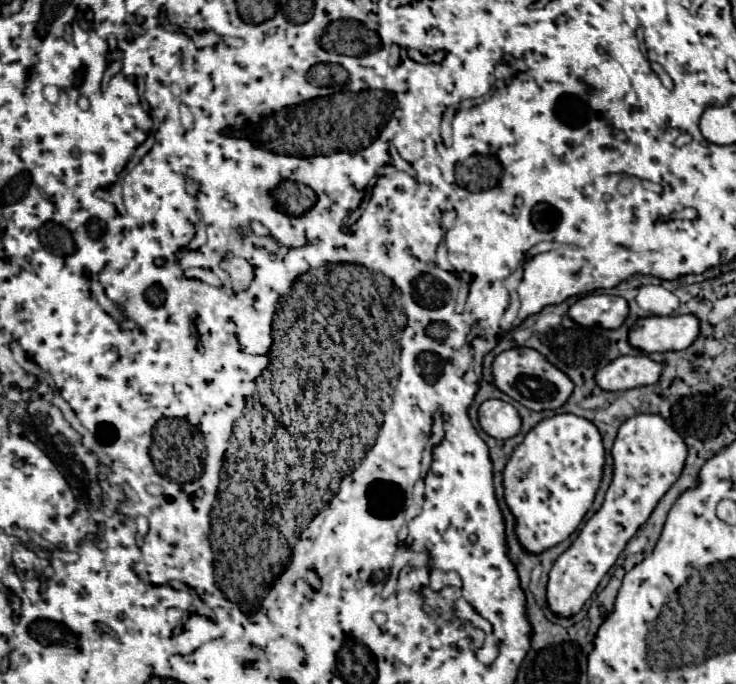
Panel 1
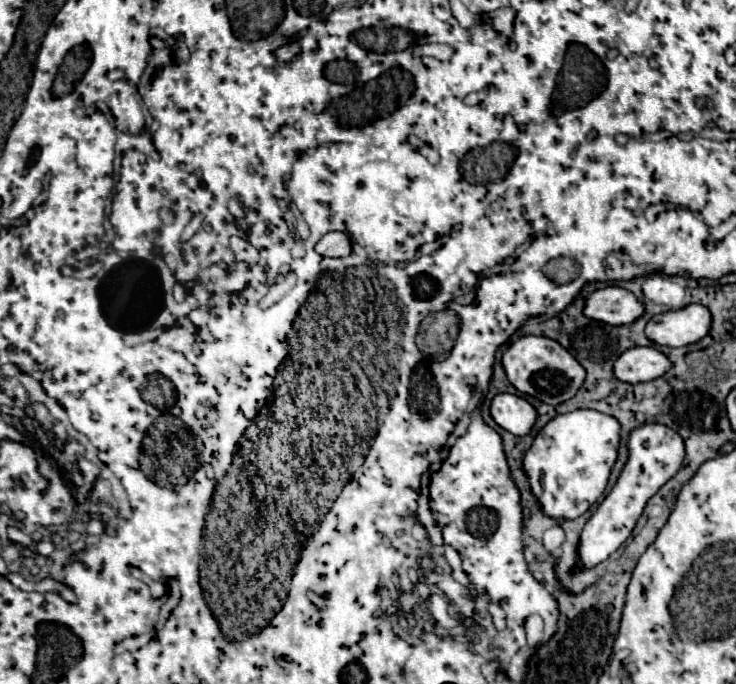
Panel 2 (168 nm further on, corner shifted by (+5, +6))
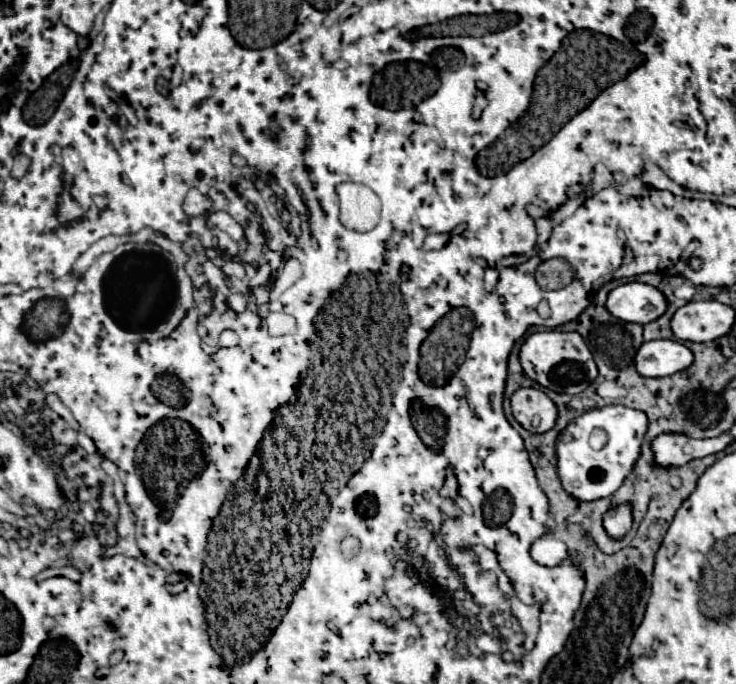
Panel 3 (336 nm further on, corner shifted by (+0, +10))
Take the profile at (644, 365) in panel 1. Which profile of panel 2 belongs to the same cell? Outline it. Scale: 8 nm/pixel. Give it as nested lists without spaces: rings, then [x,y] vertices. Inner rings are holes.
[[[636,346],[626,350],[614,364],[618,380],[628,384],[648,382],[664,376],[670,370],[670,358],[654,346]]]

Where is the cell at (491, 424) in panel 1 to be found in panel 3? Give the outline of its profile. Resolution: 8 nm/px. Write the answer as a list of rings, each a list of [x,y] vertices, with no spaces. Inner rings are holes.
[[[519,388],[511,396],[511,412],[515,420],[533,434],[543,434],[553,428],[557,420],[557,408],[551,398],[537,388]],[[537,418],[537,424],[533,420]]]

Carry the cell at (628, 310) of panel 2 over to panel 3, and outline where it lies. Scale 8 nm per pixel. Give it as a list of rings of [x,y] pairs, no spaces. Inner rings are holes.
[[[627,282],[609,292],[605,306],[611,310],[611,314],[615,314],[615,318],[623,322],[647,324],[665,312],[667,300],[657,288],[649,284]]]

